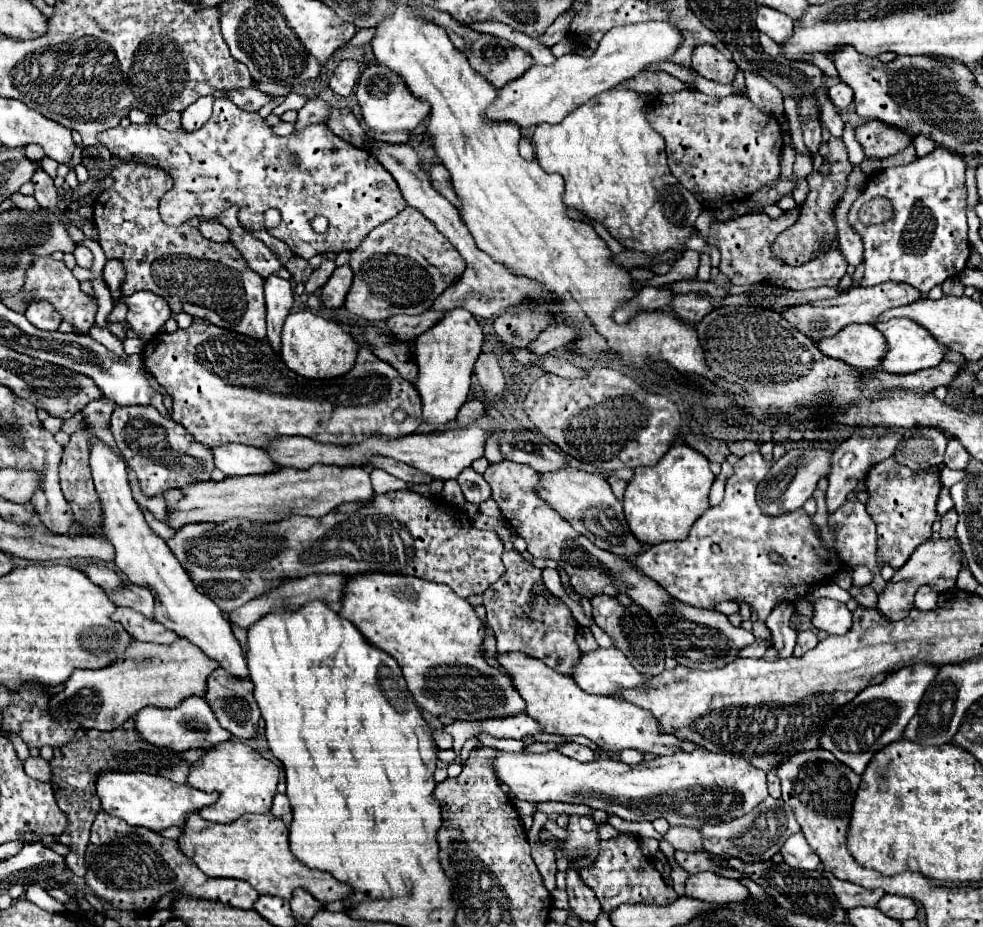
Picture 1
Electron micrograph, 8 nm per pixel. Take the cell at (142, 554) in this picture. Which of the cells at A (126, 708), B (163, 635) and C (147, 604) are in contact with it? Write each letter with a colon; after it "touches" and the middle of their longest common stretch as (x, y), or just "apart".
A: touches (200, 649)
B: touches (166, 627)
C: touches (149, 591)

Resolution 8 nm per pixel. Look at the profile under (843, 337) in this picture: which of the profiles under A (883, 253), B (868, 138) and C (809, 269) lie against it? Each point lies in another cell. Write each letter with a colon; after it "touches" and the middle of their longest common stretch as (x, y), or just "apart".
A: apart
B: apart
C: apart

